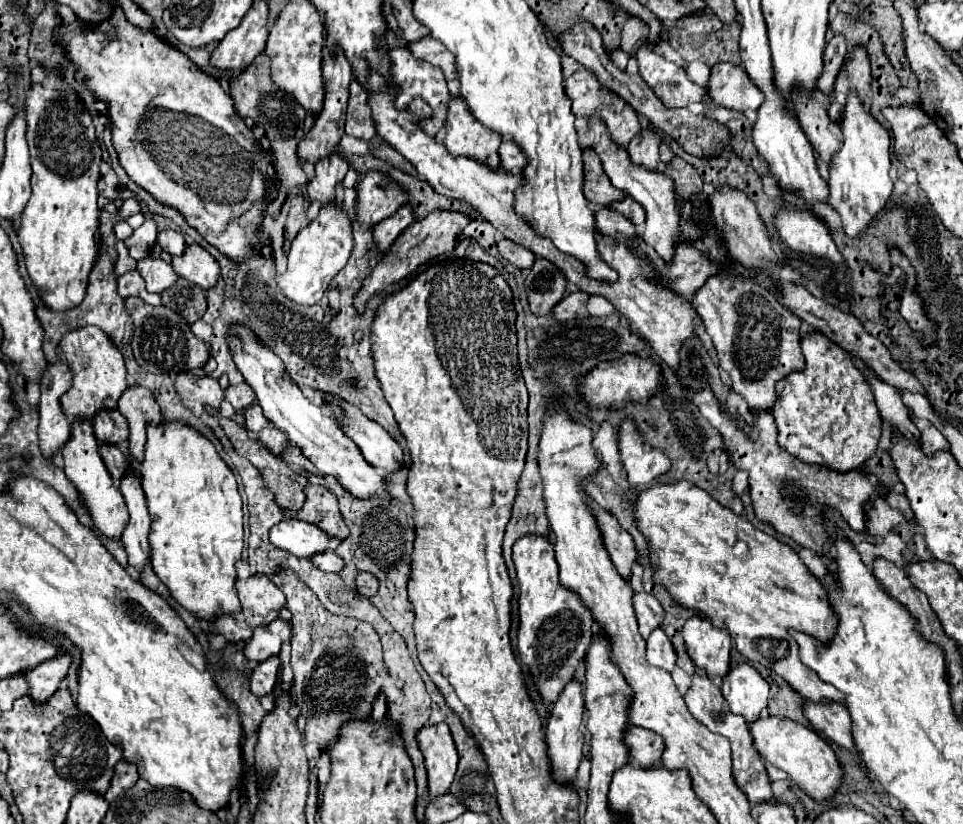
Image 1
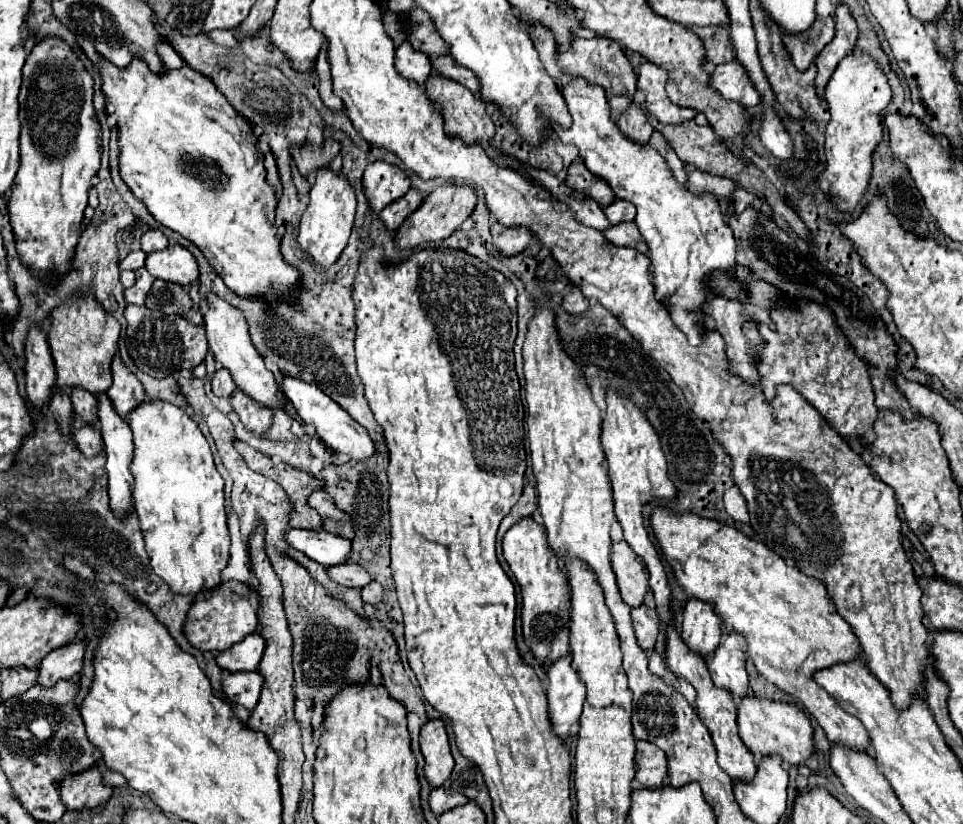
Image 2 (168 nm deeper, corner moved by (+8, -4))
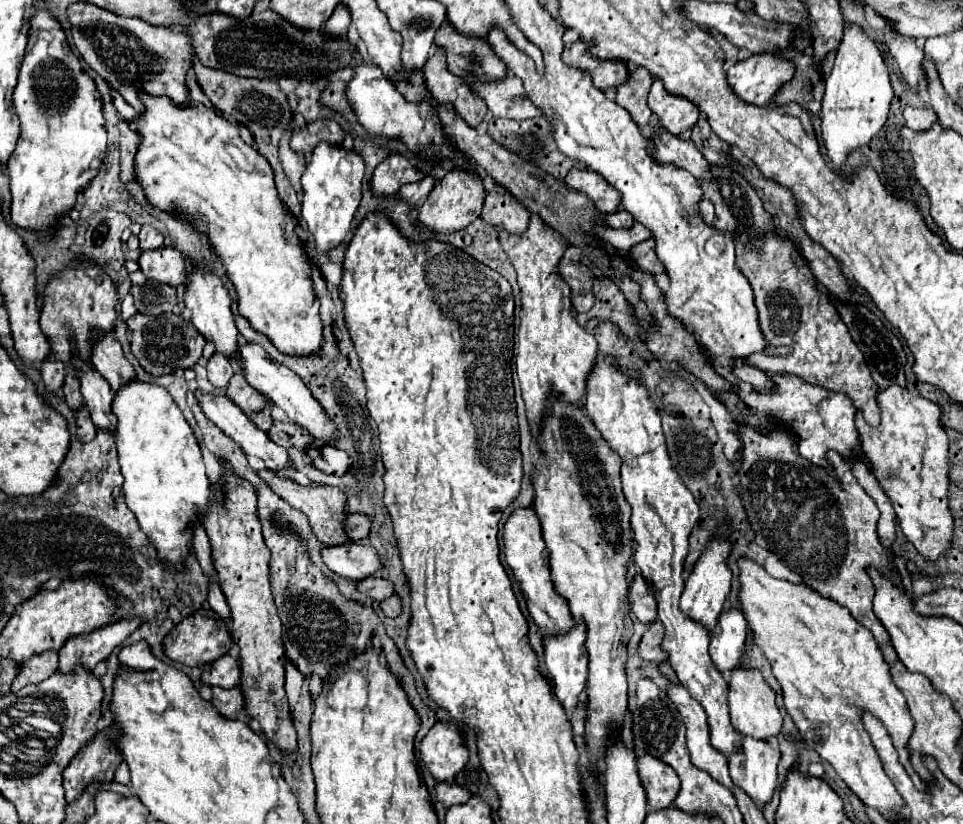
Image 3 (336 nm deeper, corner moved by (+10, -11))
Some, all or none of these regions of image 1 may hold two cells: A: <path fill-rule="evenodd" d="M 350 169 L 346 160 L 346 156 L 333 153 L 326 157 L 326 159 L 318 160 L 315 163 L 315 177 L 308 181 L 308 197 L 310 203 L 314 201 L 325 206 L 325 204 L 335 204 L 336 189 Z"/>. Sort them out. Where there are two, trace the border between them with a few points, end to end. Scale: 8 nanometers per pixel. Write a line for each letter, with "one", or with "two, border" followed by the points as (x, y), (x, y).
A: one

